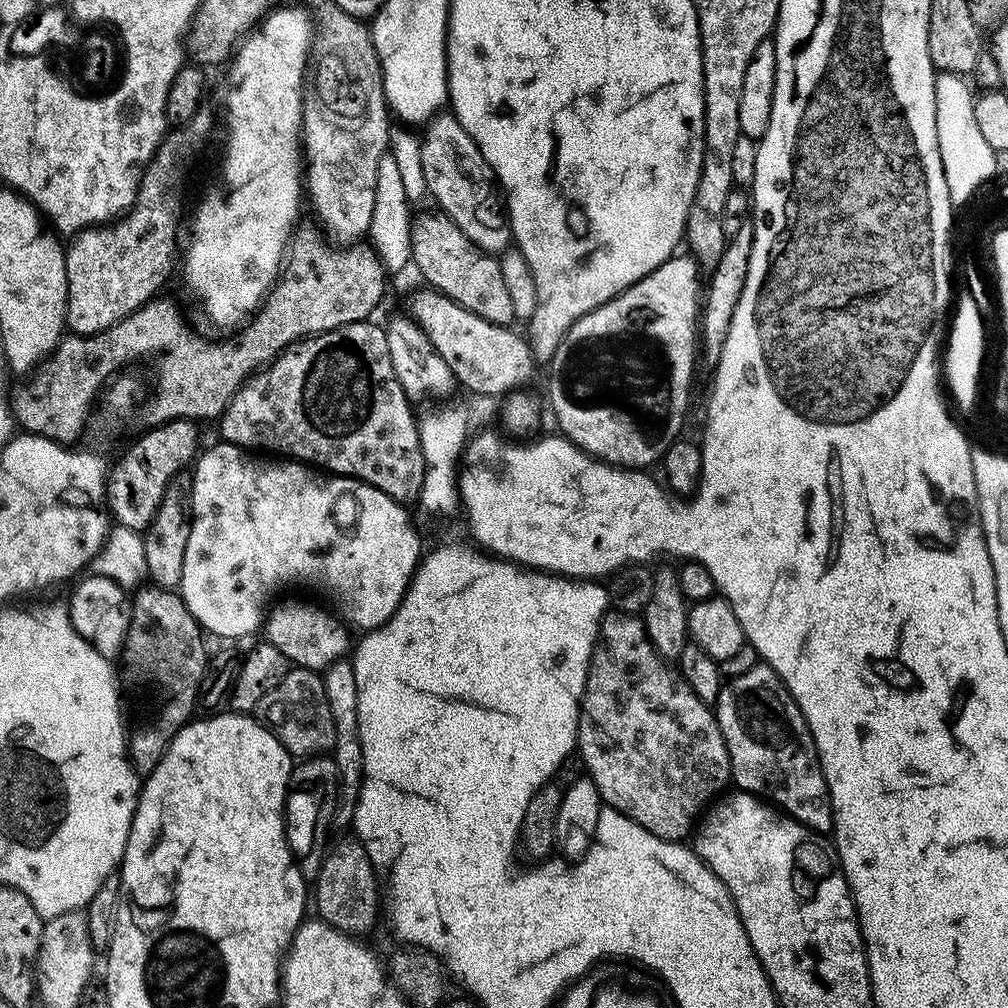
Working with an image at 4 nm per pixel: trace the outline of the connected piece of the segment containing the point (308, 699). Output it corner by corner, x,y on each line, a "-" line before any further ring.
289,667
286,678
262,698
255,711
261,724
275,734
278,742
293,758
324,756
336,745
336,723
330,714
330,702
326,698
324,677
308,668

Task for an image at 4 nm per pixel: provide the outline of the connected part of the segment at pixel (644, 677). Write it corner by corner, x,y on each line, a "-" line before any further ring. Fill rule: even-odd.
609,611
605,615
604,621
600,623
600,633
588,663
584,697
580,699
580,721
576,731
576,748
578,749
578,756
580,752
581,758
584,759
585,770
583,771
594,782
603,803
609,809
612,807
616,814
630,818
635,824
645,828
649,836
656,836
660,840
683,841
685,839
684,835
688,831
689,835
697,827
705,809
725,791
725,789
723,790
724,787
729,787
732,778
730,754
726,750
726,742
722,738
722,730
716,721
715,711
705,700
698,698
698,694
694,694
694,690
690,690
690,686
679,667
673,666
658,654
658,650
650,642
648,632
644,629
643,619
631,612

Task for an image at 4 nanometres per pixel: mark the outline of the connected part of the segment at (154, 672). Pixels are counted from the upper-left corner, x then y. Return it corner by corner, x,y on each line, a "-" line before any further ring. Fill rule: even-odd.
144,586
136,594
130,600
129,630
118,664
124,667
123,683
125,680
130,687
141,688
148,695
148,717
133,732
131,729
126,747
133,768
151,770
178,730
193,719
210,652
204,649
206,636
200,623
190,614
179,591

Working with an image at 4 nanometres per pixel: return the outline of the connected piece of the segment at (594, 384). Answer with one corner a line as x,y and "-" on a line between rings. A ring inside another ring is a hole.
674,254
646,278
578,318
551,358
548,400
560,423
559,431
577,448
606,464
629,470
647,469
647,464
663,461
670,445
681,435
688,395
692,392
692,371
696,364
698,368
702,269
691,255
680,255

